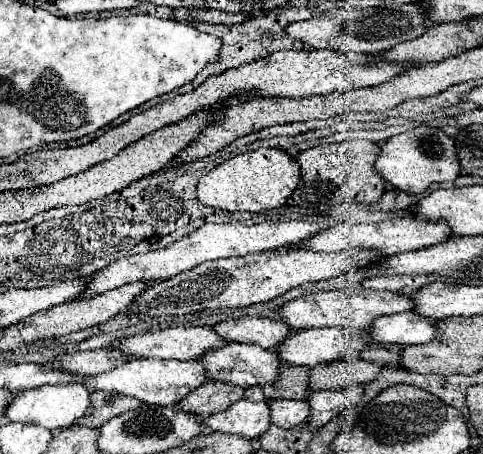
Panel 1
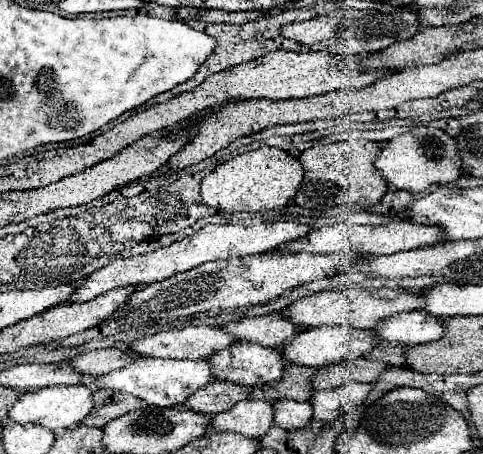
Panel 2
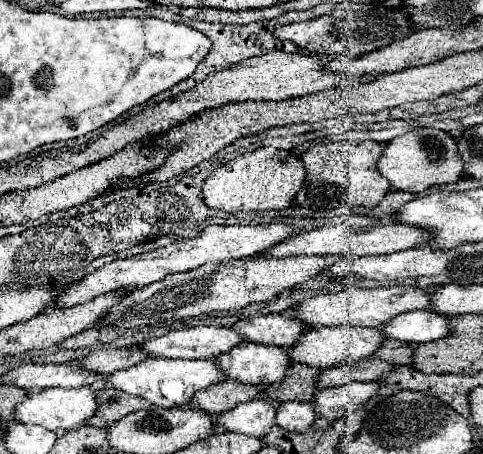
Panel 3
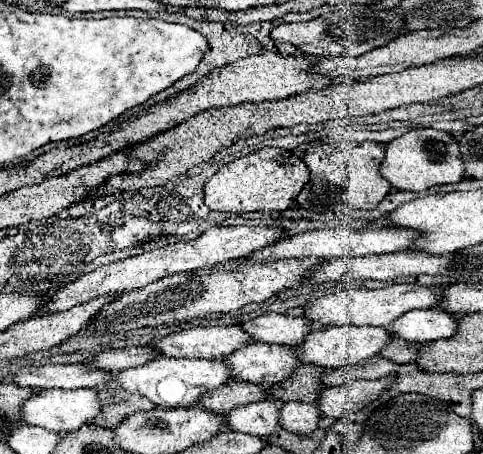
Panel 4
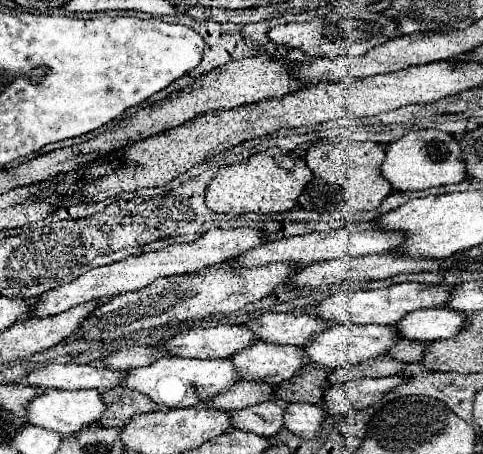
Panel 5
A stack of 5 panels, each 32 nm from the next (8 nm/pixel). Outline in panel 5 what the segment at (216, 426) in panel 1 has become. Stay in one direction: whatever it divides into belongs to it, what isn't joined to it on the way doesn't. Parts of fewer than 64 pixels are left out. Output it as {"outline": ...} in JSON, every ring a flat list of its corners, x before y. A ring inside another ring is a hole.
{"outline":[[258,402,250,408,232,410,232,426,242,432,254,432,260,436,274,436,282,424,284,408,278,402]]}

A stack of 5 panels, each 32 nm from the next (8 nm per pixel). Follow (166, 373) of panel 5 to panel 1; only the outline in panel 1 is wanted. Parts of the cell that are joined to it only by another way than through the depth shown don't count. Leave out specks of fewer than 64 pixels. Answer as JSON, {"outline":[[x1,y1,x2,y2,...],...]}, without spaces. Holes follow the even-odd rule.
{"outline":[[134,358,128,360,120,366,116,366,114,370,96,374,96,376,88,376,84,380,84,386,94,392,94,390,108,390,108,392,116,392,116,394,124,394,124,396,132,396,140,402,146,404,154,404,154,406,172,406,176,404,180,398,184,398,192,388,198,388,200,384,206,382,206,372,202,368,202,364,198,360,156,360,156,358]]}

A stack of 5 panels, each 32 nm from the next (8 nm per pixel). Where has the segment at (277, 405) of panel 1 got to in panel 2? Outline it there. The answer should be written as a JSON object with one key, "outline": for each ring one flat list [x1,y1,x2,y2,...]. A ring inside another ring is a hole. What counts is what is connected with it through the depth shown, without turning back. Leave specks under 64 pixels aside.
{"outline":[[278,400,272,406,274,406,274,424,284,430,298,430,310,424,312,418,310,402]]}

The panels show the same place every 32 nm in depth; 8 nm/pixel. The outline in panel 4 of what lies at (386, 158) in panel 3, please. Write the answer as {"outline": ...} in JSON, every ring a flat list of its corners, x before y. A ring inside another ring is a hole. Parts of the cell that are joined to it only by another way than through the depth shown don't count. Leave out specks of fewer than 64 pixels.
{"outline":[[418,128,418,130,410,130,408,134,388,142,386,156,380,164,380,174,396,190,422,192,436,184,448,184,448,182,462,180,464,162,462,162,458,144,450,134,442,130,432,130,432,128]]}

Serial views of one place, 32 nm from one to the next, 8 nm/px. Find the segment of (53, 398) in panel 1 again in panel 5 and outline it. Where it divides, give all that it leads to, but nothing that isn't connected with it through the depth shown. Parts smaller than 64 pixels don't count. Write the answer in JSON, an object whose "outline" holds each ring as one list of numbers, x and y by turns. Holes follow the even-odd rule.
{"outline":[[44,390,40,396,36,396,26,404,26,416,30,424,60,432,64,436,78,432,80,428,96,422,102,412,104,412,104,404,100,400,98,390]]}

